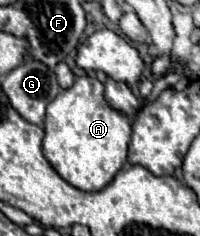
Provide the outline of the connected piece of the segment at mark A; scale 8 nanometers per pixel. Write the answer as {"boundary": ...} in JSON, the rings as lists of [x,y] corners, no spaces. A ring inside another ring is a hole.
{"boundary":[[[80,76],[72,88],[62,90],[56,100],[52,100],[46,108],[46,122],[44,122],[44,142],[42,142],[42,150],[46,160],[52,164],[52,168],[74,188],[84,190],[84,192],[98,192],[104,186],[108,186],[116,172],[122,168],[122,164],[128,158],[128,144],[130,144],[130,134],[132,128],[128,124],[128,118],[122,116],[120,112],[112,110],[106,102],[104,102],[104,86],[100,80],[96,80],[94,76]]]}

